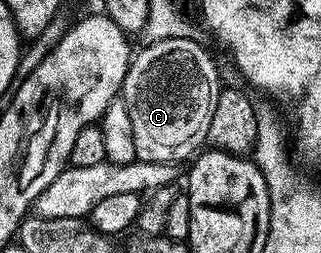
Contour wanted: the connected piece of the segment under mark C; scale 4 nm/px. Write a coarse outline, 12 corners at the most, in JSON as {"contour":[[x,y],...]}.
{"contour":[[191,36],[134,53],[121,99],[145,162],[190,161],[221,91]]}

